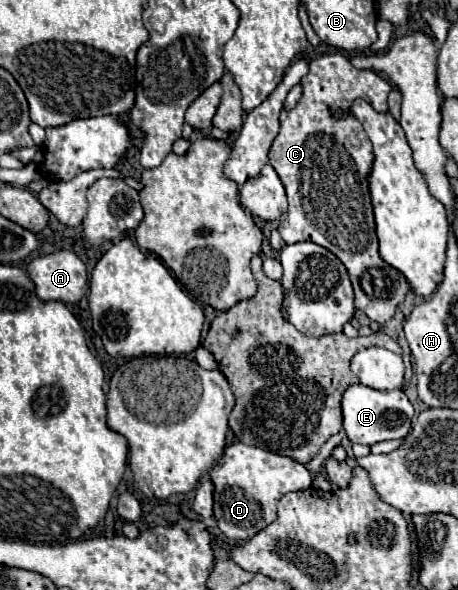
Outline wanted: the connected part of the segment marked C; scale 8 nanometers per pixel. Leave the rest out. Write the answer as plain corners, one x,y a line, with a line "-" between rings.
341,53
313,59
301,85
303,97
293,111
281,111
281,131
269,151
269,163
281,177
289,199
289,209
279,219
279,233
285,243
313,241
335,253
349,271
355,307
371,321
385,325
405,301
411,287
403,279
403,273
385,263
377,251
367,185
373,163
371,141
355,117
347,115
343,121
335,121
329,109
341,107
347,111
361,97
377,111
385,111
391,85
375,71
355,69

